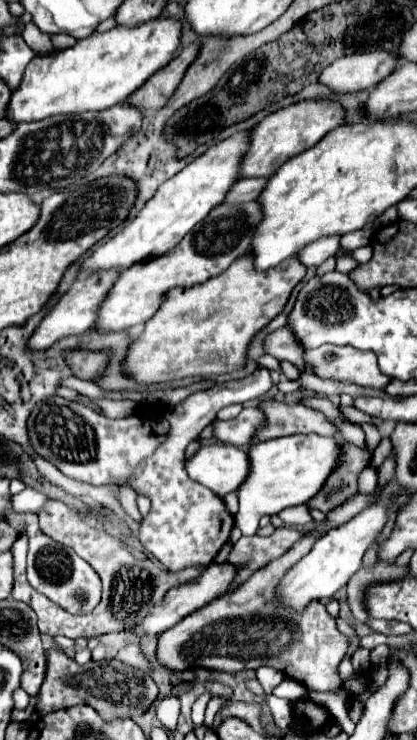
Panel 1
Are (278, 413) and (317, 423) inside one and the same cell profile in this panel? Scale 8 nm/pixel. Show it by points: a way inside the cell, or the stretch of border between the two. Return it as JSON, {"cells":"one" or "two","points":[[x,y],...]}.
{"cells":"one","points":[[298,412]]}

